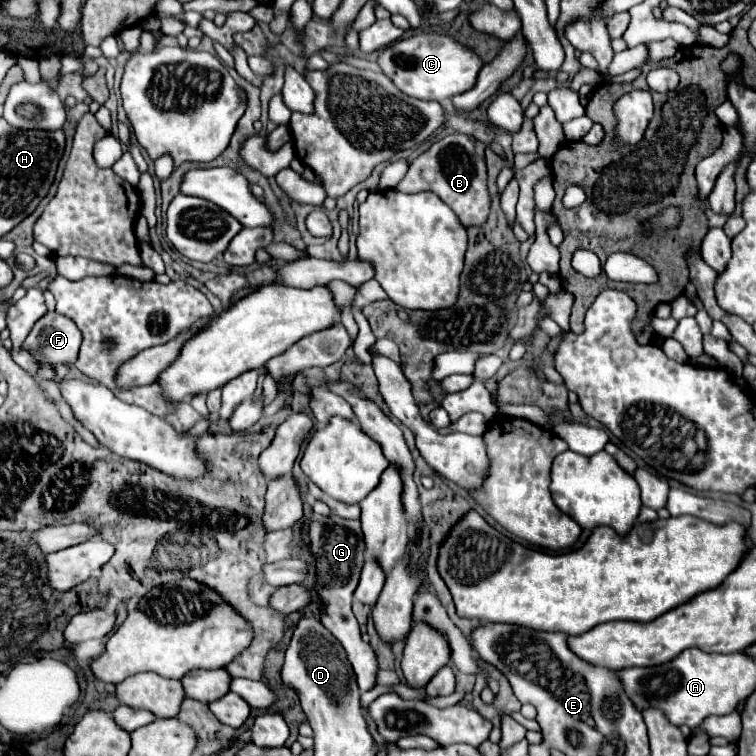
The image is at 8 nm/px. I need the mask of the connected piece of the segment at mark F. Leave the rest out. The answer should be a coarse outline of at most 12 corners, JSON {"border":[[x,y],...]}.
{"border":[[59,313],[43,315],[25,349],[41,363],[73,365],[81,331]]}

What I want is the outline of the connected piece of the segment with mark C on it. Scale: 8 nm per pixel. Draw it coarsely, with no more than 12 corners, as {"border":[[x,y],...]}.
{"border":[[413,33],[379,55],[409,97],[445,101],[477,83],[461,41]]}

